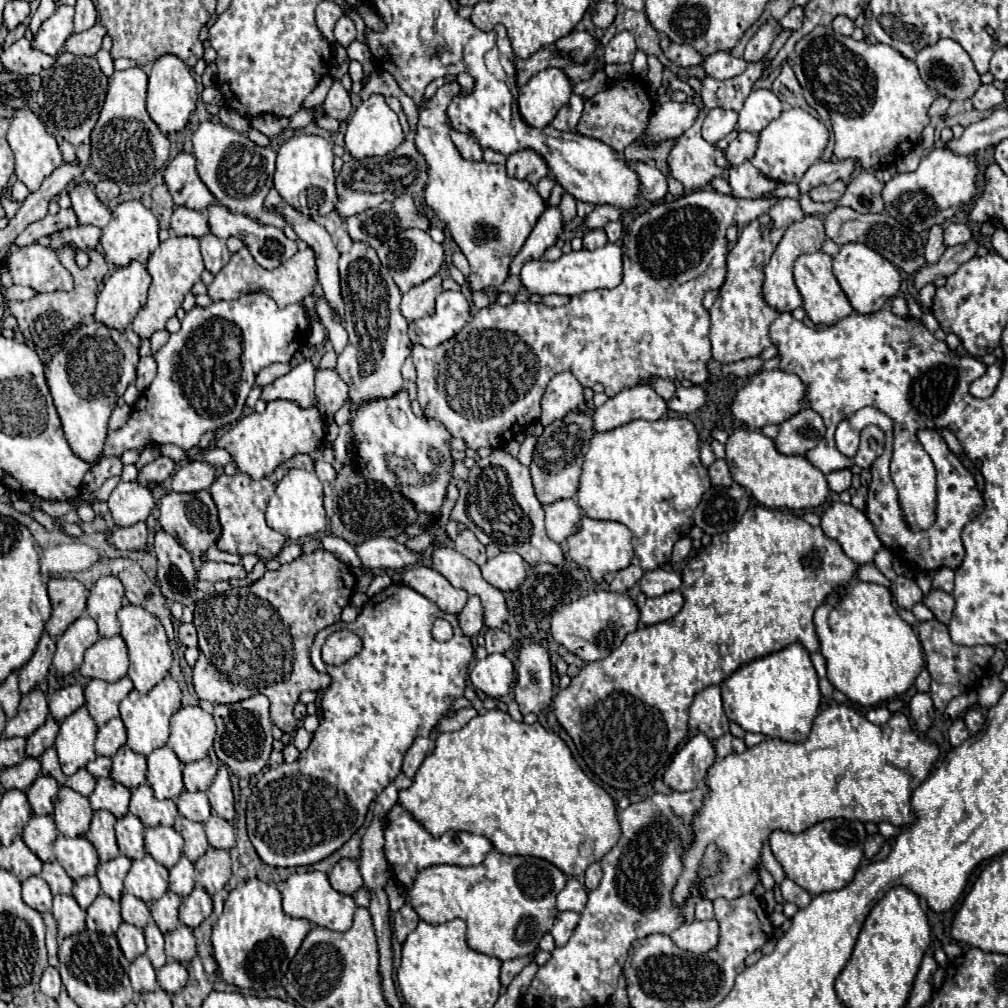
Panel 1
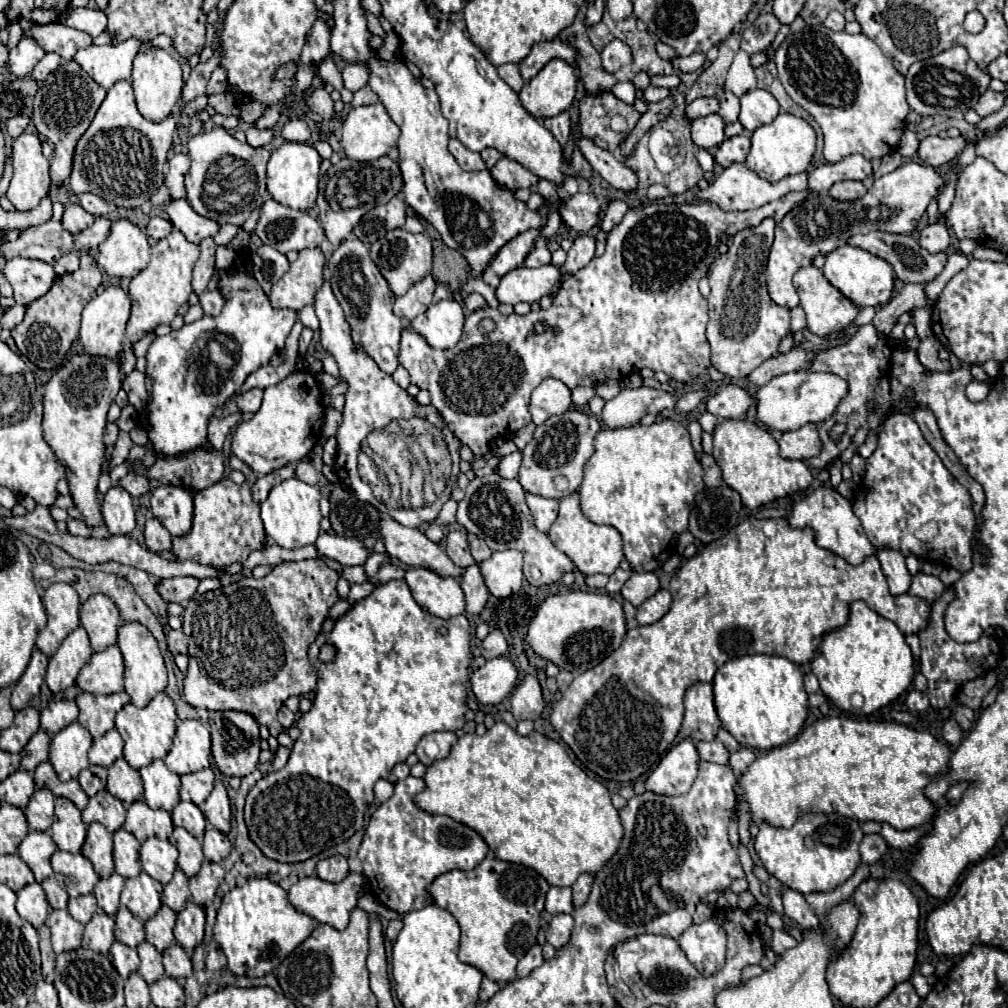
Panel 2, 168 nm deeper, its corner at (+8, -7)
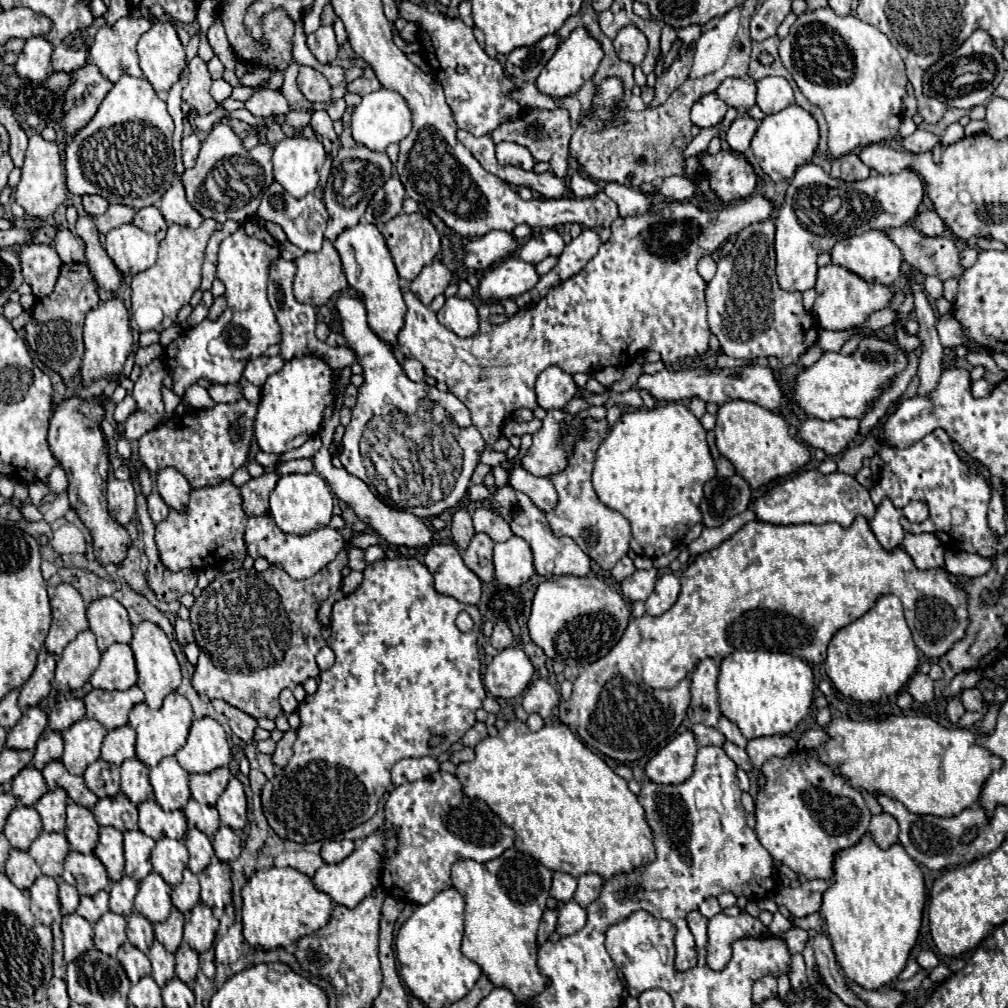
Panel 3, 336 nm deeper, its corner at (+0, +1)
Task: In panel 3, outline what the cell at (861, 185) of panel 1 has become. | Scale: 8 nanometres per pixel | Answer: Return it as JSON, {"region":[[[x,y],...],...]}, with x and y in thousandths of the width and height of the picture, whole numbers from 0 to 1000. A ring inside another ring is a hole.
{"region":[[[841,152],[841,154],[825,160],[823,174],[833,176],[837,180],[853,180],[863,174],[863,168],[851,158],[849,152]]]}

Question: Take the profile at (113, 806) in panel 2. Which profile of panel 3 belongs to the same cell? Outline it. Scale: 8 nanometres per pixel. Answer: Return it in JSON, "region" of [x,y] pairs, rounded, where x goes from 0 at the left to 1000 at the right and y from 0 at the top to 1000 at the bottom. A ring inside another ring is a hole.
{"region":[[[123,787],[99,793],[91,805],[99,820],[109,818],[119,824],[129,824],[137,818],[137,803]]]}

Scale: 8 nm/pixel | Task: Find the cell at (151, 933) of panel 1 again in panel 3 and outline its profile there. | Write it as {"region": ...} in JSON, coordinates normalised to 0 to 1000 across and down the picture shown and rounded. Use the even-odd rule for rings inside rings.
{"region":[[[157,934],[151,936],[147,951],[151,953],[151,969],[153,973],[163,979],[165,973],[169,973],[173,969],[173,947],[167,945],[163,941],[163,938],[159,938]]]}

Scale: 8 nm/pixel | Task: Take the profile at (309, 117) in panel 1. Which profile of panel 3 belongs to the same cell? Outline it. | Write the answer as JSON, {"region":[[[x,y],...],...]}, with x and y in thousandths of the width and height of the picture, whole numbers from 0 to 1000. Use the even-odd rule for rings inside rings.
{"region":[[[304,64],[298,66],[296,86],[302,92],[302,96],[310,102],[312,100],[325,100],[327,94],[329,94],[329,86],[325,84],[323,76],[317,70],[313,70],[310,66],[304,66]]]}

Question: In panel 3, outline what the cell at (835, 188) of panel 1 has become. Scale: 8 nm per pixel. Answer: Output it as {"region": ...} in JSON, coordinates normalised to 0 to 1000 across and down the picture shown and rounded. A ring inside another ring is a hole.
{"region":[[[746,193],[716,209],[698,209],[683,199],[659,199],[653,201],[653,209],[647,207],[635,215],[613,215],[607,221],[607,235],[595,243],[593,253],[585,257],[575,271],[548,285],[532,303],[520,305],[502,320],[490,322],[484,314],[500,311],[498,303],[494,299],[476,301],[476,328],[464,336],[456,336],[448,328],[440,326],[440,322],[433,316],[433,311],[419,303],[417,297],[403,287],[399,295],[405,307],[401,313],[401,324],[395,330],[395,346],[403,354],[415,356],[421,362],[423,372],[433,378],[440,378],[446,390],[450,390],[466,406],[468,420],[478,430],[480,438],[490,441],[496,434],[500,418],[512,406],[534,404],[530,380],[534,370],[546,362],[554,362],[563,372],[569,372],[585,366],[591,368],[601,362],[619,364],[627,360],[637,346],[653,348],[659,360],[671,360],[677,354],[688,354],[702,348],[704,326],[700,318],[700,279],[692,273],[690,261],[694,255],[706,253],[714,247],[714,241],[724,233],[724,221],[732,221],[730,217],[744,217],[744,221],[748,221],[768,213],[768,203],[762,197]]]}

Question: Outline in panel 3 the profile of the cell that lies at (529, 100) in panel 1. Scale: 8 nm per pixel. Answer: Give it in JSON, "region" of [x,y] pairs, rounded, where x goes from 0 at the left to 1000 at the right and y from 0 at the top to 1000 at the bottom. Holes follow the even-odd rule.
{"region":[[[571,27],[552,49],[550,57],[542,63],[540,70],[536,72],[536,76],[532,78],[532,84],[538,92],[546,94],[546,96],[563,96],[569,94],[583,78],[587,78],[587,74],[591,72],[595,61],[599,57],[597,45],[595,41],[591,41],[579,27]]]}

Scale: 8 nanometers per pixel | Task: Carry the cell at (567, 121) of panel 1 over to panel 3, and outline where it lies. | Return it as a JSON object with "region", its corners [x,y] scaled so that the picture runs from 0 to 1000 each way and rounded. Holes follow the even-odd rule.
{"region":[[[518,106],[512,120],[500,120],[488,130],[490,142],[508,140],[522,146],[532,160],[544,160],[552,176],[560,176],[563,172],[563,142],[567,136],[567,126],[563,118],[563,110],[554,106],[550,110],[536,110],[530,106]]]}

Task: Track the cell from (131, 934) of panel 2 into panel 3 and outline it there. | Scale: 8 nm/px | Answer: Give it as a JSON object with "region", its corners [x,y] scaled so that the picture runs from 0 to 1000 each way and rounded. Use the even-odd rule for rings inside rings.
{"region":[[[131,906],[129,910],[125,910],[127,914],[127,934],[137,939],[141,945],[147,945],[151,934],[153,934],[153,922],[151,922],[151,916],[143,910],[143,908],[137,908],[137,906]]]}

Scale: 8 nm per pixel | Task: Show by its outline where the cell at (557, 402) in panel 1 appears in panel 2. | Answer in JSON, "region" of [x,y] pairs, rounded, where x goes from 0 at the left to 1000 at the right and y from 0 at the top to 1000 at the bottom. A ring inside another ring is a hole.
{"region":[[[544,374],[528,388],[526,412],[532,422],[538,422],[544,414],[562,410],[565,402],[567,402],[565,386],[558,378]]]}

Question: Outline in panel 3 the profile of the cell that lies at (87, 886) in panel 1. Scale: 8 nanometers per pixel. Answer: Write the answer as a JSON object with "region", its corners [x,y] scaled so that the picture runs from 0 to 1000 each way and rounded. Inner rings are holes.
{"region":[[[99,884],[99,886],[95,886],[95,888],[91,888],[91,890],[81,890],[79,892],[79,898],[77,898],[77,902],[75,902],[75,906],[77,908],[81,908],[87,916],[95,916],[103,906],[107,904],[107,886],[105,884]]]}

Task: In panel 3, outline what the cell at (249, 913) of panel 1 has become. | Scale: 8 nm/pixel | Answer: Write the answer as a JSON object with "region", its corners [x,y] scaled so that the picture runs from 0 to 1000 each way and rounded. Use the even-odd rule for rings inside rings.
{"region":[[[268,860],[254,864],[240,882],[240,916],[242,932],[250,939],[274,941],[288,939],[300,928],[321,920],[329,906],[329,892],[312,880],[310,870],[290,860]]]}

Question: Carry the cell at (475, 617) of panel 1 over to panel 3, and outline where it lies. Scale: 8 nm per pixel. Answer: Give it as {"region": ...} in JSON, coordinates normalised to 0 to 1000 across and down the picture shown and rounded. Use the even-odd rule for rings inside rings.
{"region":[[[470,529],[464,545],[458,549],[460,559],[480,576],[486,578],[490,574],[490,561],[488,561],[488,545],[490,537],[482,529]]]}

